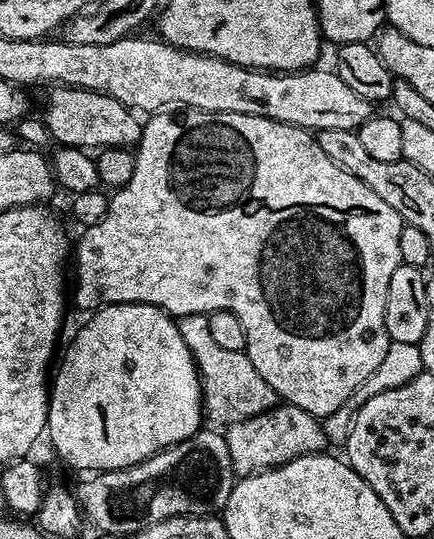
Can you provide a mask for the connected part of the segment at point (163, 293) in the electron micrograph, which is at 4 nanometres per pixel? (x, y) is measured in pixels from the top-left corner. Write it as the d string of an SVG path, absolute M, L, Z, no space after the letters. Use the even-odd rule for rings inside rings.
M165 110L149 115L143 121L142 131L140 134L140 143L135 145L134 155L136 165L134 166L134 174L130 174L130 182L124 188L115 189L111 193L108 201L108 209L106 210L106 218L102 218L102 222L98 222L94 226L83 229L79 234L80 241L74 244L74 264L76 260L76 304L80 308L88 308L87 310L95 310L103 308L105 304L149 304L155 308L160 308L173 318L183 318L185 316L199 316L201 314L211 314L213 312L232 312L238 322L241 323L242 330L245 331L245 346L250 358L250 362L254 362L254 370L258 370L258 374L262 374L262 378L266 378L266 382L276 391L277 397L281 401L298 406L302 410L306 410L306 414L323 418L334 414L334 410L338 410L338 406L342 406L342 402L346 402L346 398L350 398L350 394L354 394L354 390L358 390L358 386L362 386L362 382L366 382L366 378L370 378L370 374L374 374L376 367L382 363L382 357L386 354L390 343L386 334L386 326L384 325L384 315L386 314L386 290L390 290L390 274L394 274L394 270L398 270L400 265L400 255L398 254L398 238L402 234L405 223L404 219L398 214L398 210L394 210L394 206L389 206L387 202L382 202L382 198L378 198L378 194L374 194L374 190L370 190L370 186L366 186L366 182L362 182L354 174L347 172L345 168L338 167L327 154L325 145L320 144L316 140L309 129L299 128L298 126L290 126L286 122L274 122L270 118L262 118L254 114L234 114L233 112L197 112L195 110L185 111L183 114L177 114L172 110Z

